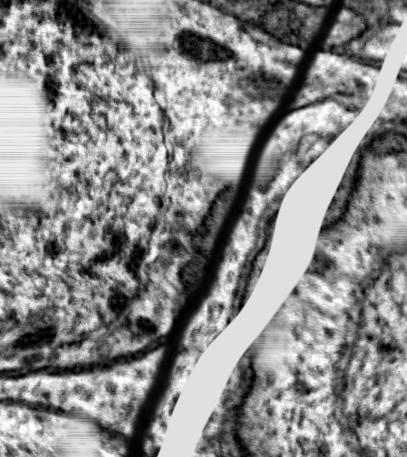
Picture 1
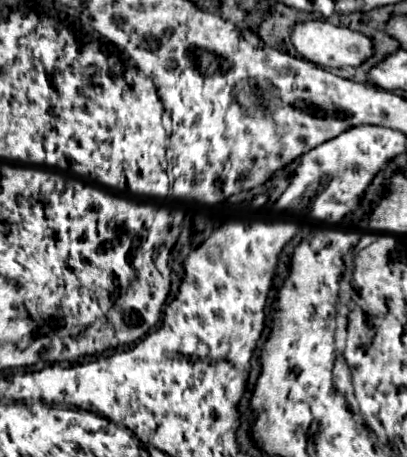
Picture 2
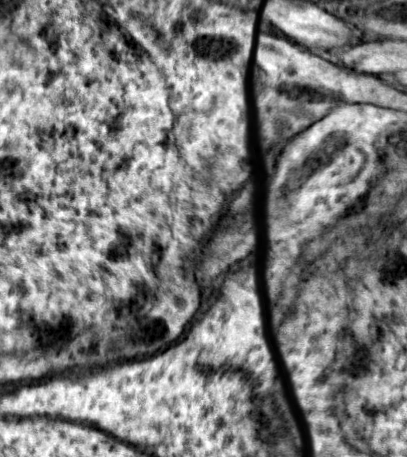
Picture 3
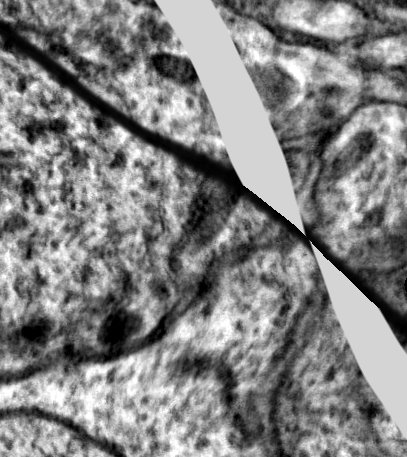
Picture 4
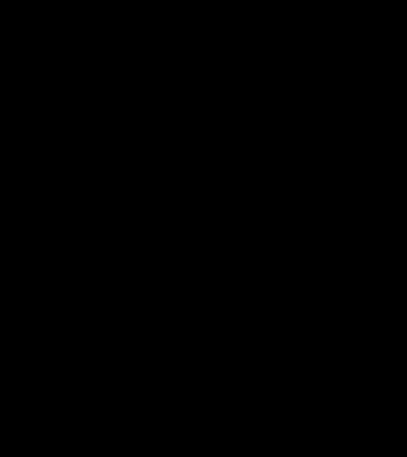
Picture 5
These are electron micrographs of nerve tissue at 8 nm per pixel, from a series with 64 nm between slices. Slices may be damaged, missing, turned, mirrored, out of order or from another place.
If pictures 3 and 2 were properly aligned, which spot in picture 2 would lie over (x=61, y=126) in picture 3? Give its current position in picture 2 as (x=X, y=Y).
(x=53, y=157)

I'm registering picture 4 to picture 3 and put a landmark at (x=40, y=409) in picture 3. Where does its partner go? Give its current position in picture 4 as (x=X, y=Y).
(x=18, y=404)

